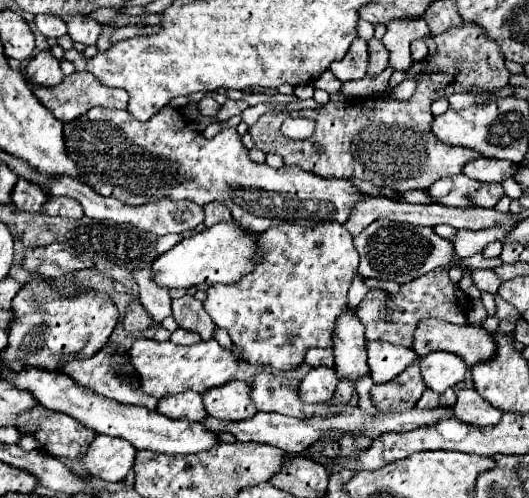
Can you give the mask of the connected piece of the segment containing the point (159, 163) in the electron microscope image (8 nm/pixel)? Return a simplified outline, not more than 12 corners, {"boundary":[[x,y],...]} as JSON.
{"boundary":[[170,105],[92,107],[68,159],[104,197],[220,201],[248,235],[344,223],[348,179],[254,163]]}

